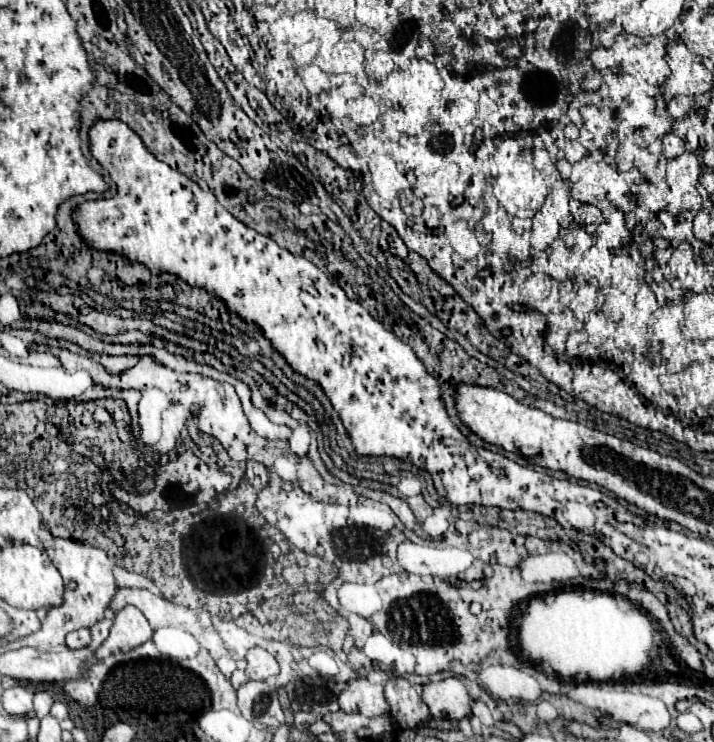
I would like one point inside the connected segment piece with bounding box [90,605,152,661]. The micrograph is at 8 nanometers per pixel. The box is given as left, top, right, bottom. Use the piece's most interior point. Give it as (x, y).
(130, 629)

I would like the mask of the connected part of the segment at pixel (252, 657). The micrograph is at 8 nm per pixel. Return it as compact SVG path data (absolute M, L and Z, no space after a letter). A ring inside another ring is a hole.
M252 647L246 655L246 661L248 661L248 667L246 667L246 675L250 679L256 679L256 681L266 681L270 677L276 677L280 673L280 667L278 667L278 661L262 647Z

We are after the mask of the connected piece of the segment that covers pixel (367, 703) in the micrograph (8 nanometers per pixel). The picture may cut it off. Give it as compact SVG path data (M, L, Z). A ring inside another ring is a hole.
M354 677L348 681L348 687L338 697L340 709L346 713L360 711L368 717L382 715L388 711L388 703L382 693L380 683L372 683L366 677Z

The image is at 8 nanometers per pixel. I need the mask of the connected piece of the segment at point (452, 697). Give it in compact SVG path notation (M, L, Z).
M456 677L422 685L422 699L436 719L462 719L470 715L470 697Z

